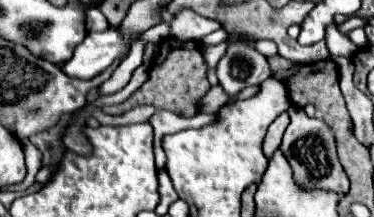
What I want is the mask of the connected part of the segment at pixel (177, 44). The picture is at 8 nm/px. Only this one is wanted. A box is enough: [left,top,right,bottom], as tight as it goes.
[103,38,209,116]

